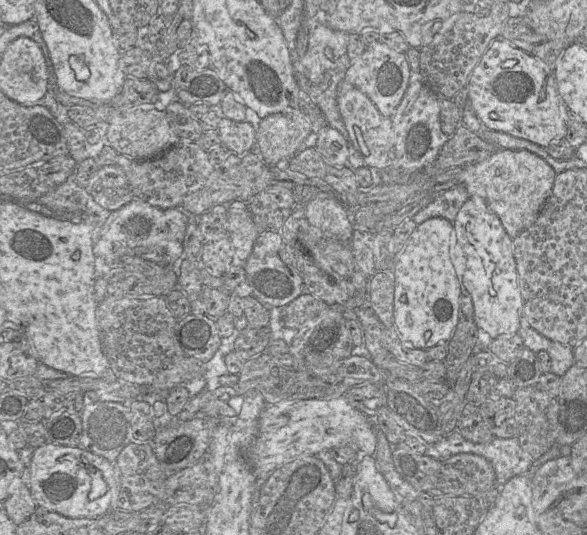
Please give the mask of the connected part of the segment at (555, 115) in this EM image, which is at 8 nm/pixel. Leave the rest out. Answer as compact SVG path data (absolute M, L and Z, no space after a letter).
M501 37L493 40L482 55L466 90L470 106L487 129L529 140L543 148L566 135L568 107L558 93L554 71Z

